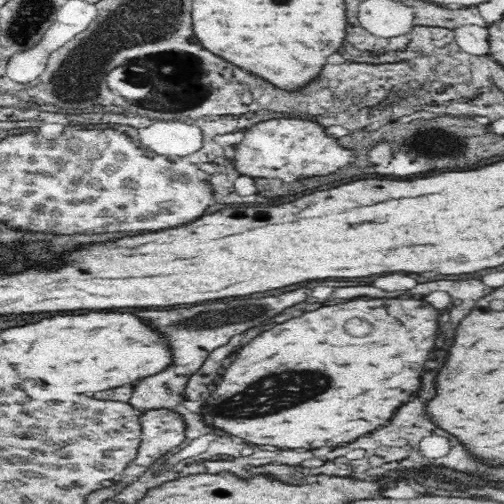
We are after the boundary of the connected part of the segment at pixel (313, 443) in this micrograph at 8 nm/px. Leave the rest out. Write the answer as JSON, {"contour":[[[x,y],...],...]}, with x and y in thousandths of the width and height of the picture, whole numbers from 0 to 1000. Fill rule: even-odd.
{"contour":[[[702,591],[702,595],[679,599],[679,603],[639,607],[631,615],[607,619],[591,631],[579,631],[563,643],[544,647],[540,655],[520,659],[488,690],[476,690],[474,694],[480,698],[472,702],[472,710],[464,718],[458,716],[458,722],[440,738],[440,758],[435,756],[429,770],[409,786],[409,800],[399,810],[399,817],[413,825],[411,835],[421,849],[440,851],[440,855],[448,855],[448,861],[478,871],[488,869],[492,877],[540,881],[552,889],[635,889],[635,885],[667,889],[675,881],[706,873],[706,865],[746,853],[746,845],[762,845],[782,825],[790,806],[806,802],[821,786],[821,778],[833,774],[833,746],[841,738],[841,722],[845,722],[853,698],[861,694],[861,679],[869,671],[869,631],[873,631],[873,619],[857,603],[849,603],[841,595],[825,595],[825,591]]]}

